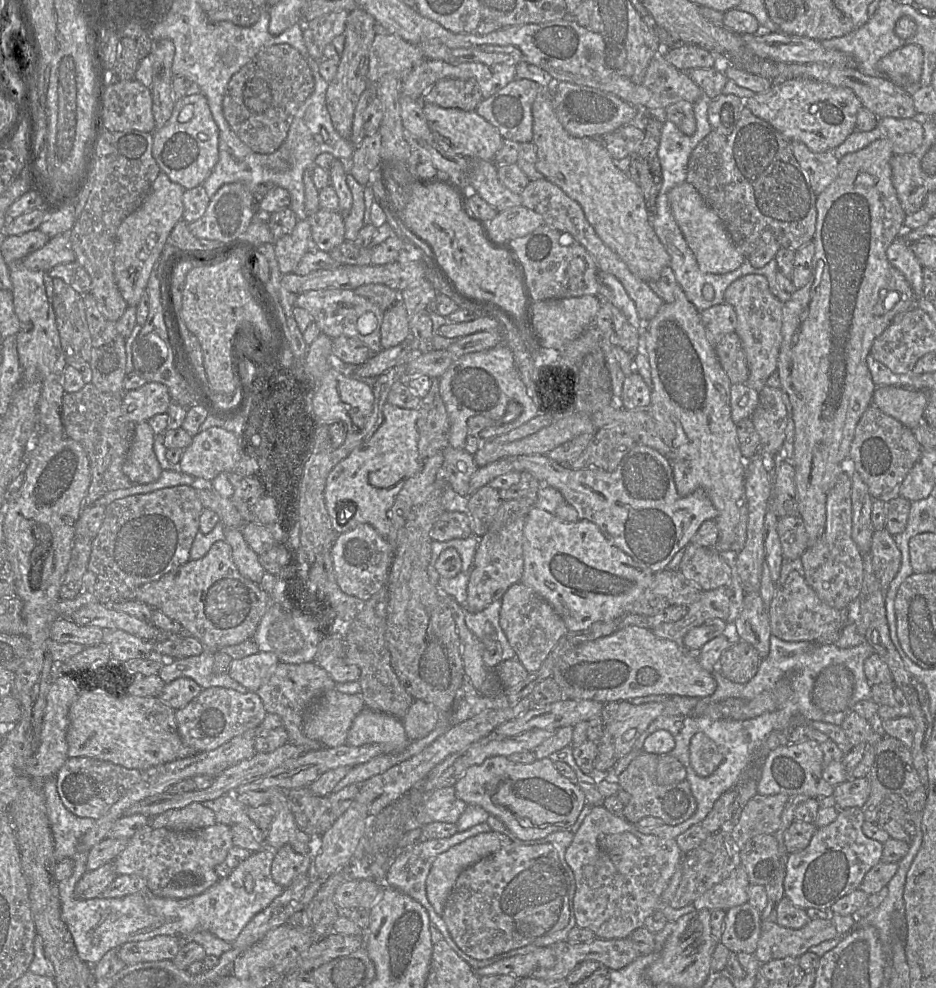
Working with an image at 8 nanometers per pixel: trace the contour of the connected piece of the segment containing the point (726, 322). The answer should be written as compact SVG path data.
M722 303L700 312L702 324L713 346L726 334L734 332L737 315L734 308Z

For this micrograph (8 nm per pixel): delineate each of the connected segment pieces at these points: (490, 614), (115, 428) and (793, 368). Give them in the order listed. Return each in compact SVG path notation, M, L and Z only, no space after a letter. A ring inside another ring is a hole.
M498 599L482 611L467 611L465 614L467 627L484 645L483 661L487 668L492 669L504 660L516 658L500 626L501 606L502 600Z
M92 383L63 396L62 421L65 435L83 447L90 462L91 483L84 500L84 508L92 506L110 491L135 485L122 470L136 429L136 423L128 420L122 413L123 396L124 394L102 392Z
M882 137L859 151L844 155L839 160L838 175L836 179L816 197L815 205L817 217L813 238L815 252L812 261L811 275L807 283L802 288L796 289L790 299L783 303L782 343L778 355L777 372L780 378L782 392L786 392L789 395L792 404L795 432L794 455L791 462L795 468L798 511L808 535L808 547L813 546L825 531L827 494L835 485L838 477L849 469L849 454L856 426L866 409L872 404L872 396L877 387L873 382L866 362L866 357L870 352L873 341L893 322L896 315L907 312L913 308L918 299L904 275L889 263L886 255L886 251L890 244L904 232L903 223L907 215L900 204L892 183L890 159L893 155L891 142L886 137ZM881 290L887 291L884 303L887 301L887 304L889 305L894 301L894 304L884 314L876 316L872 309L878 302Z

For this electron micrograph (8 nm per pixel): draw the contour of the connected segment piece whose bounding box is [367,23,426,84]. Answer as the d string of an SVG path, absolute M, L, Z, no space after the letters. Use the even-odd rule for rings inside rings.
M376 23L376 35L369 52L367 80L375 84L382 76L394 74L401 82L425 59L416 45L398 35L387 33Z

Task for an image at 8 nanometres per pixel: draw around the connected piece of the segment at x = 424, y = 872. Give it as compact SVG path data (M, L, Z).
M481 823L475 825L468 830L463 832L457 832L448 838L438 838L424 840L417 844L406 847L403 851L400 851L393 859L384 881L384 887L394 888L400 892L410 896L412 899L420 903L428 912L430 922L437 928L437 930L442 934L445 942L449 947L460 957L461 952L463 952L457 944L453 941L447 926L441 915L438 915L426 896L426 879L430 871L431 865L435 858L450 849L451 847L458 845L468 838L471 838L480 833L486 833L492 831L491 827L486 823Z

